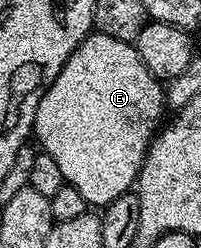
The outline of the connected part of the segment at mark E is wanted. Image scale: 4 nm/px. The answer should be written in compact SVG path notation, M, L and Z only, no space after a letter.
M91 31L78 44L76 51L72 51L60 75L56 75L40 99L32 133L35 138L38 136L41 152L56 159L65 184L76 187L76 191L84 195L87 206L105 207L135 188L152 135L159 132L163 124L162 112L167 112L167 109L163 82L153 77L148 67L144 67L144 59L140 59L133 44Z

